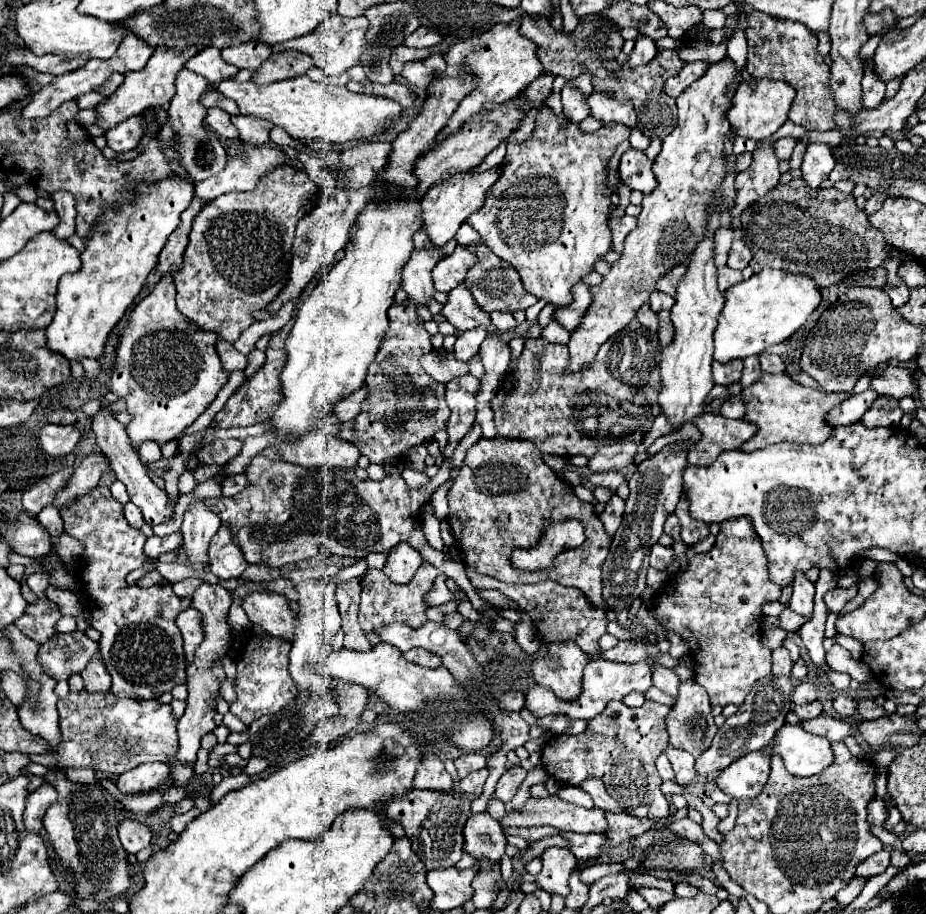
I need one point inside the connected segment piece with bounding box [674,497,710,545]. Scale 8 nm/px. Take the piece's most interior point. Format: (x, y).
(693, 531)

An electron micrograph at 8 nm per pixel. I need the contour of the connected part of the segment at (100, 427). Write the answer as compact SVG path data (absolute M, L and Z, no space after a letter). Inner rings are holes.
M96 413L94 415L94 421L92 421L92 431L94 431L94 437L96 437L96 445L100 447L100 451L106 455L106 459L110 461L110 467L112 471L116 473L116 479L120 479L128 493L130 493L130 501L142 511L144 515L144 521L148 525L160 525L160 523L168 523L174 515L174 503L170 501L168 493L160 487L156 487L152 483L152 479L148 477L146 473L146 467L140 463L136 451L126 443L126 429L122 423L118 423L110 413Z

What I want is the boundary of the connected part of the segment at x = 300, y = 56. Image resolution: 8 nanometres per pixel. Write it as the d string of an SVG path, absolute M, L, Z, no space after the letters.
M278 51L272 53L266 63L256 71L254 81L256 83L272 83L272 81L282 81L290 77L304 75L310 67L314 67L314 59L310 55L304 55L302 51Z

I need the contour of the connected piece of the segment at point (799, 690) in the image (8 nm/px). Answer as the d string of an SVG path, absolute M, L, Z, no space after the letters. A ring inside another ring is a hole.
M800 681L796 687L794 687L794 703L810 703L810 701L816 701L818 699L818 685L812 683L812 681Z

